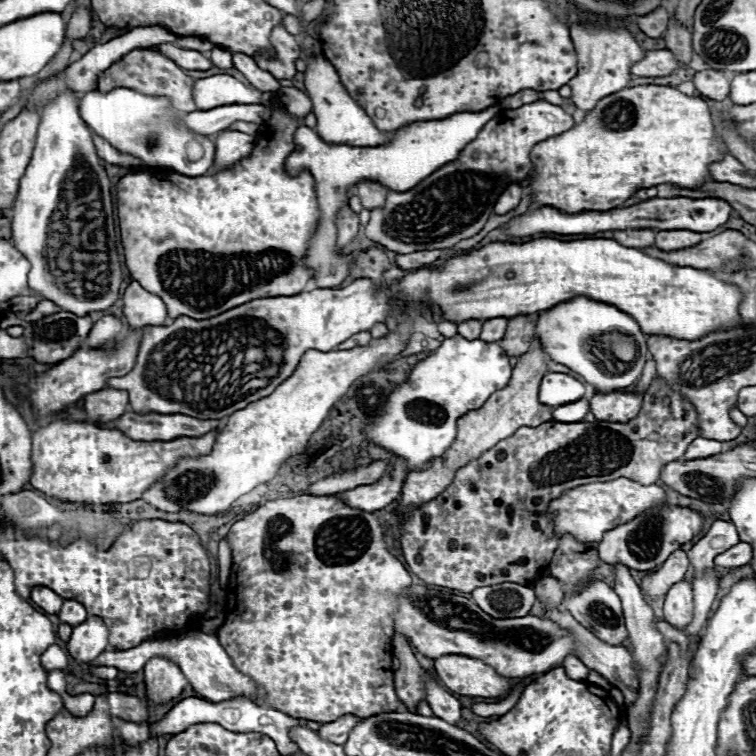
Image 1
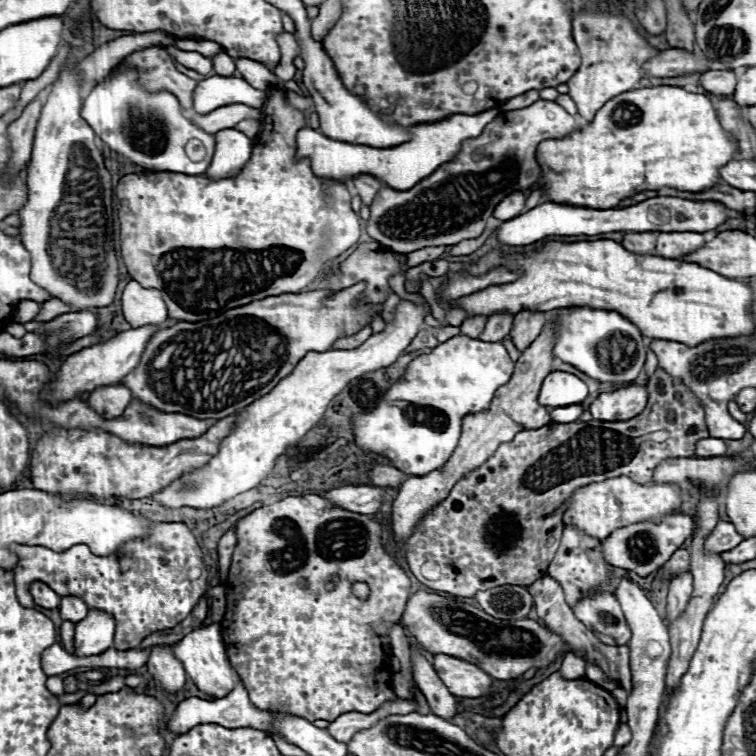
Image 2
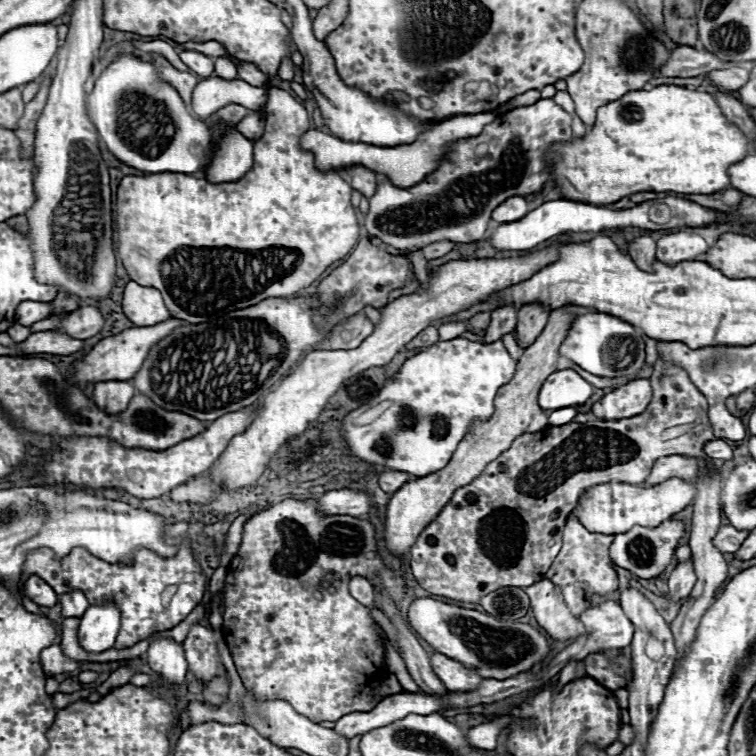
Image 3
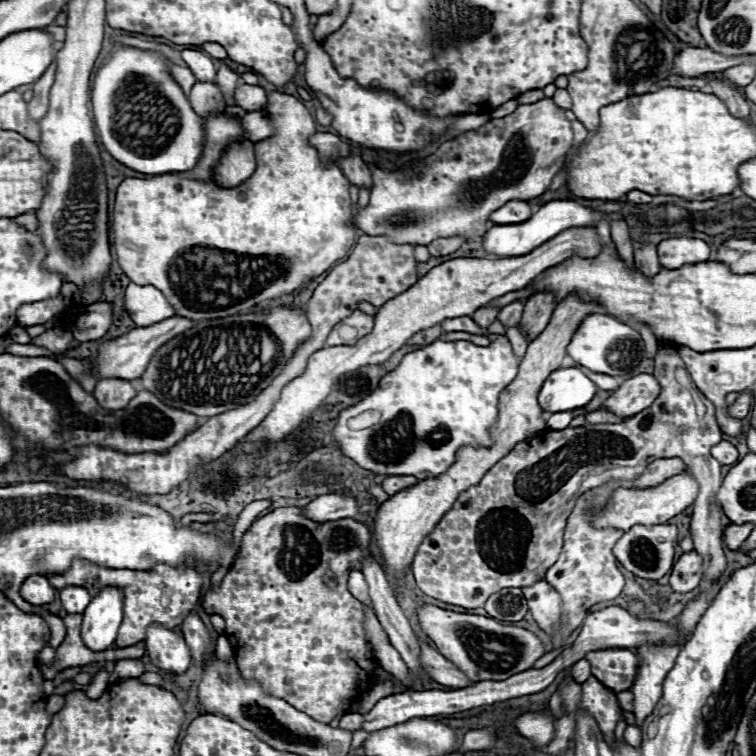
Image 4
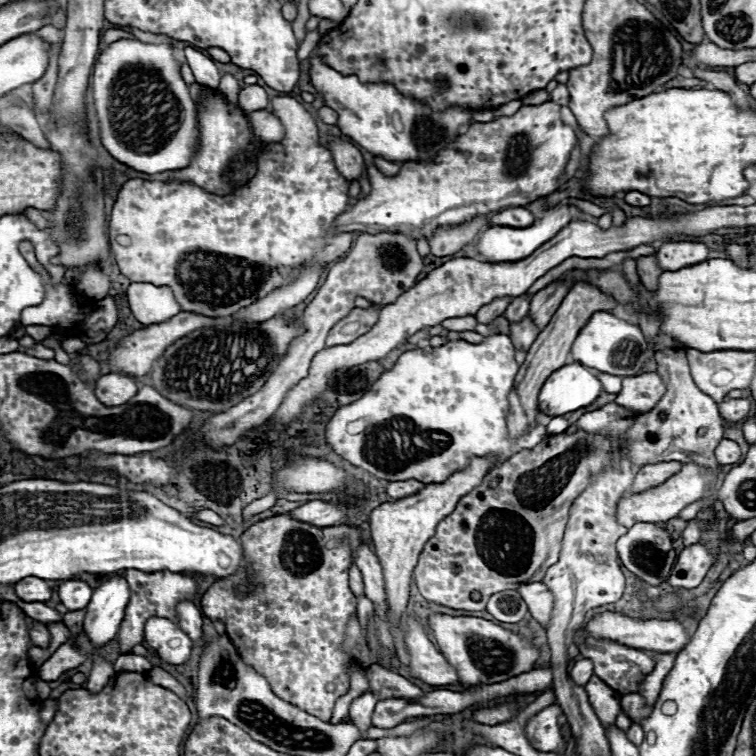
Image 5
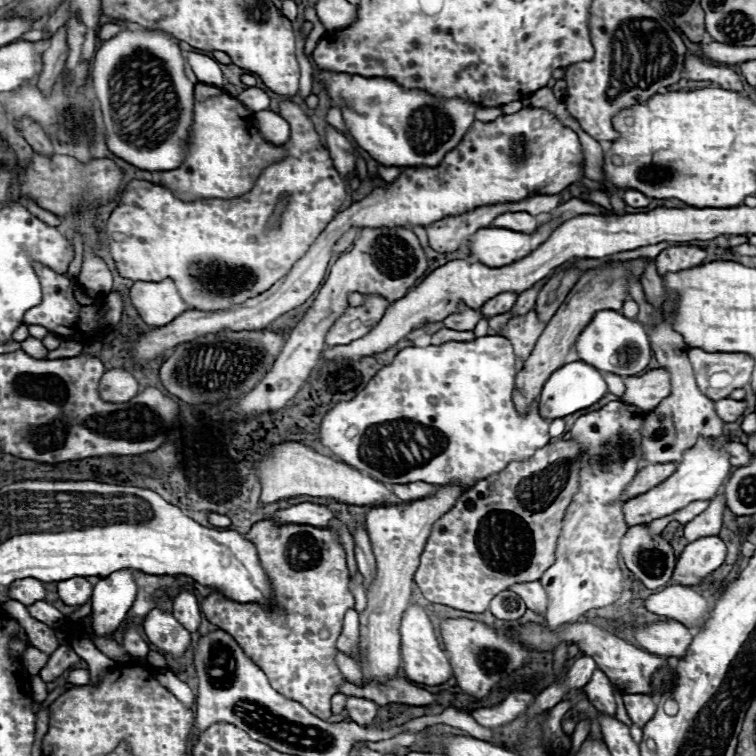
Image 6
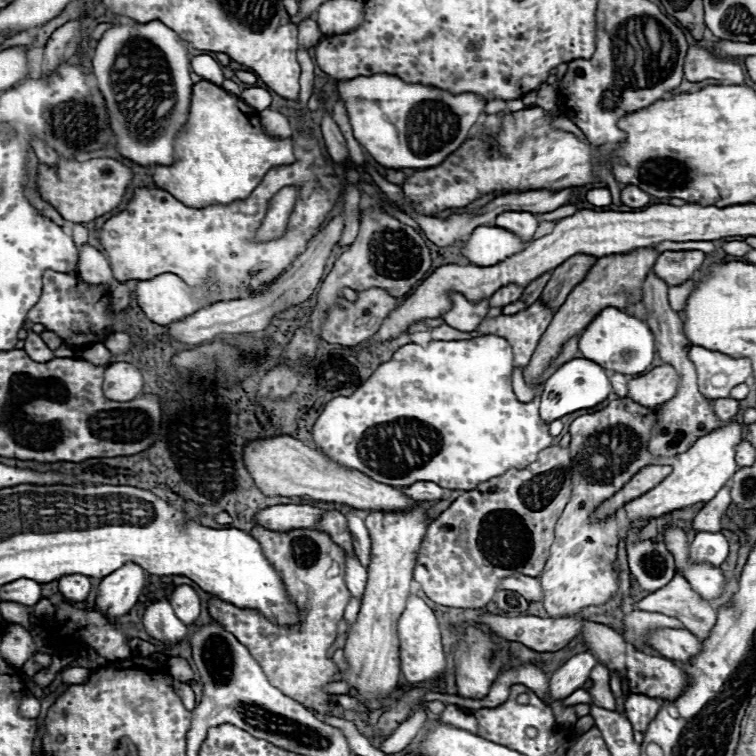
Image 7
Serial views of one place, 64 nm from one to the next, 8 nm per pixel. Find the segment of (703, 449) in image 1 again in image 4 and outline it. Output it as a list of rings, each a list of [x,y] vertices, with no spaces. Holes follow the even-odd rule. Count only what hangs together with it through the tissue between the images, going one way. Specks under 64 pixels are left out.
[[[722,440],[720,444],[716,444],[712,448],[712,456],[718,458],[720,464],[736,464],[738,462],[738,450],[736,450],[736,446],[726,442],[726,440]]]

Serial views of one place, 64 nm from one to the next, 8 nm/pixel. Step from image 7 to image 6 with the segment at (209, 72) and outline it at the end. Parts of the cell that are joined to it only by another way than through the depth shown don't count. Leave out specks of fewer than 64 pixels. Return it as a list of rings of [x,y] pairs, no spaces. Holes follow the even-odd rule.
[[[190,52],[188,54],[188,64],[192,66],[194,74],[198,76],[198,82],[206,82],[206,84],[222,88],[224,78],[222,78],[222,72],[220,72],[220,64],[214,58]]]

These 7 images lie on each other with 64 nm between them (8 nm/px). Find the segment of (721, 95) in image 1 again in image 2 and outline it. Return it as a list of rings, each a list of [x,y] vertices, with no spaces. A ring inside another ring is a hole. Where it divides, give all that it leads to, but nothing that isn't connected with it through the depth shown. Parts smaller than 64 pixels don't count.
[[[708,70],[702,74],[700,84],[706,92],[716,96],[730,96],[734,92],[734,86],[738,84],[738,78],[734,70]]]

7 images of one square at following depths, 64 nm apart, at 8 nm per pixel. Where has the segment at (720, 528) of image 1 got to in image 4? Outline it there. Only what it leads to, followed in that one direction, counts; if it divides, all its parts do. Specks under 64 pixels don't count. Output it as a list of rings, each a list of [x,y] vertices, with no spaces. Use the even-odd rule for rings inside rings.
[[[730,524],[726,530],[724,530],[724,536],[722,536],[722,542],[730,548],[730,550],[738,550],[742,546],[742,542],[750,536],[754,526],[746,524],[746,526],[734,526]]]

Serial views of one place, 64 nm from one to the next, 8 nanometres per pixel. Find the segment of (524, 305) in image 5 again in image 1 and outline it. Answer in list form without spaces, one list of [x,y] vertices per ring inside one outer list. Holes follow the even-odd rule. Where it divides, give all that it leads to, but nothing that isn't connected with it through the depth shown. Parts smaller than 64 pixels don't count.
[[[508,318],[484,320],[480,340],[484,340],[484,342],[498,342],[498,340],[502,340],[504,332],[506,332],[506,326],[508,326]]]

